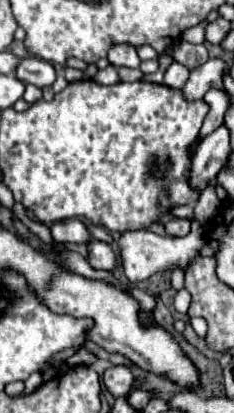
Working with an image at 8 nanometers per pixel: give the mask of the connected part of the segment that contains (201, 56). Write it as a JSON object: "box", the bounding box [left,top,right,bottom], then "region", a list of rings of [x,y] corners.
{"box":[175,41,207,69],"region":[[[181,41],[175,45],[175,61],[183,63],[187,69],[195,69],[207,61],[207,49],[205,45],[193,45],[187,41]]]}

